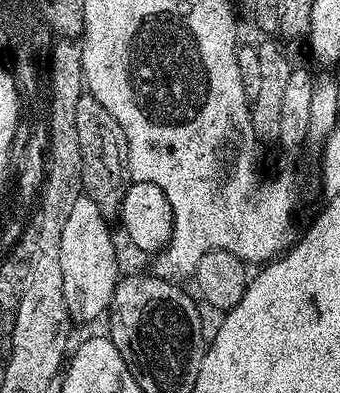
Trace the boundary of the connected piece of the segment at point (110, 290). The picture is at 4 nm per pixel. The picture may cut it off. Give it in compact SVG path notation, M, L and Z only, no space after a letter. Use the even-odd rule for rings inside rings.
M76 202L68 218L67 227L61 237L61 273L62 289L65 294L65 306L72 323L95 322L106 315L120 280L119 269L114 265L111 254L113 234L107 231L108 215L95 210L91 202Z

